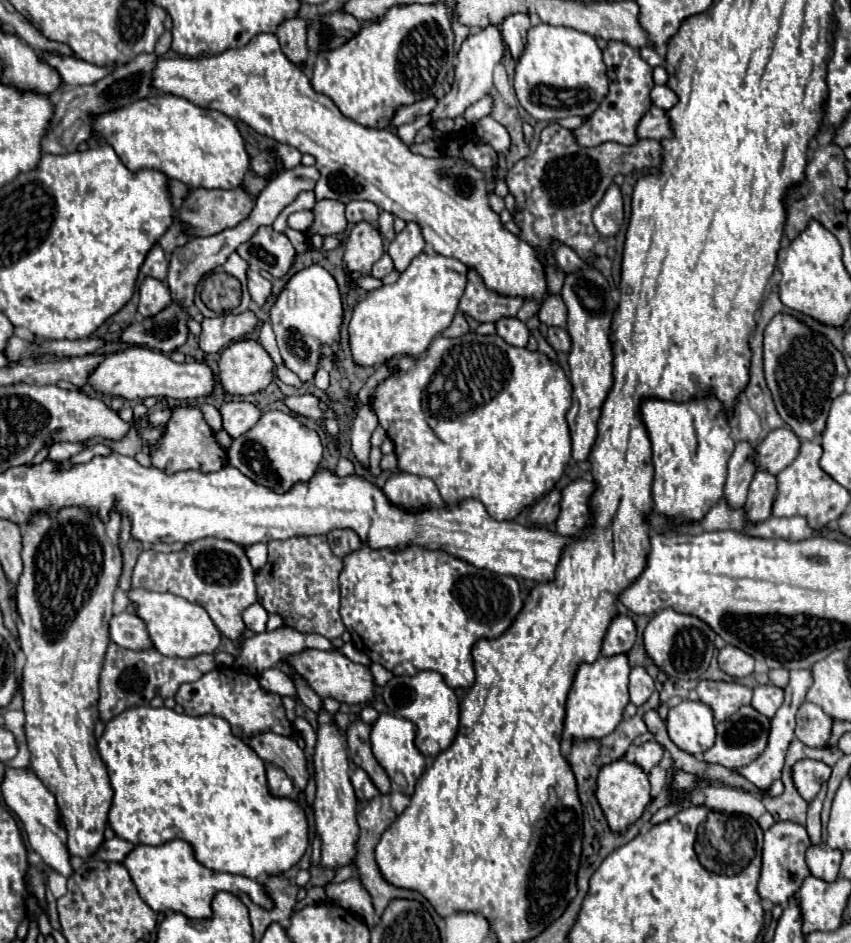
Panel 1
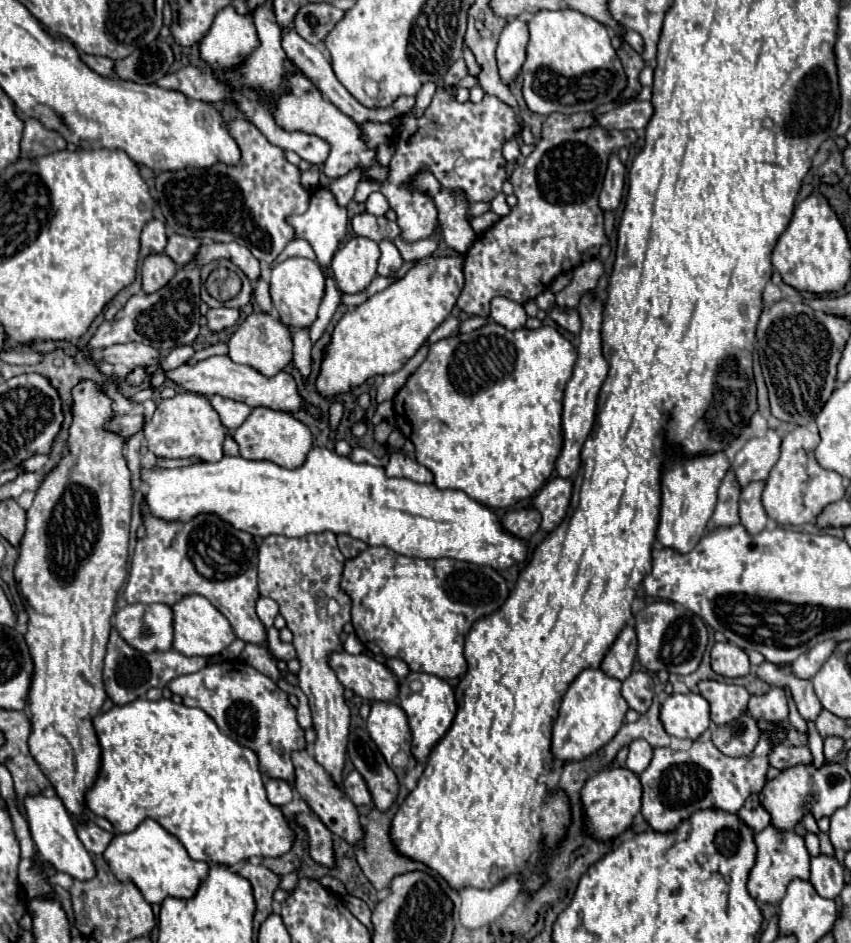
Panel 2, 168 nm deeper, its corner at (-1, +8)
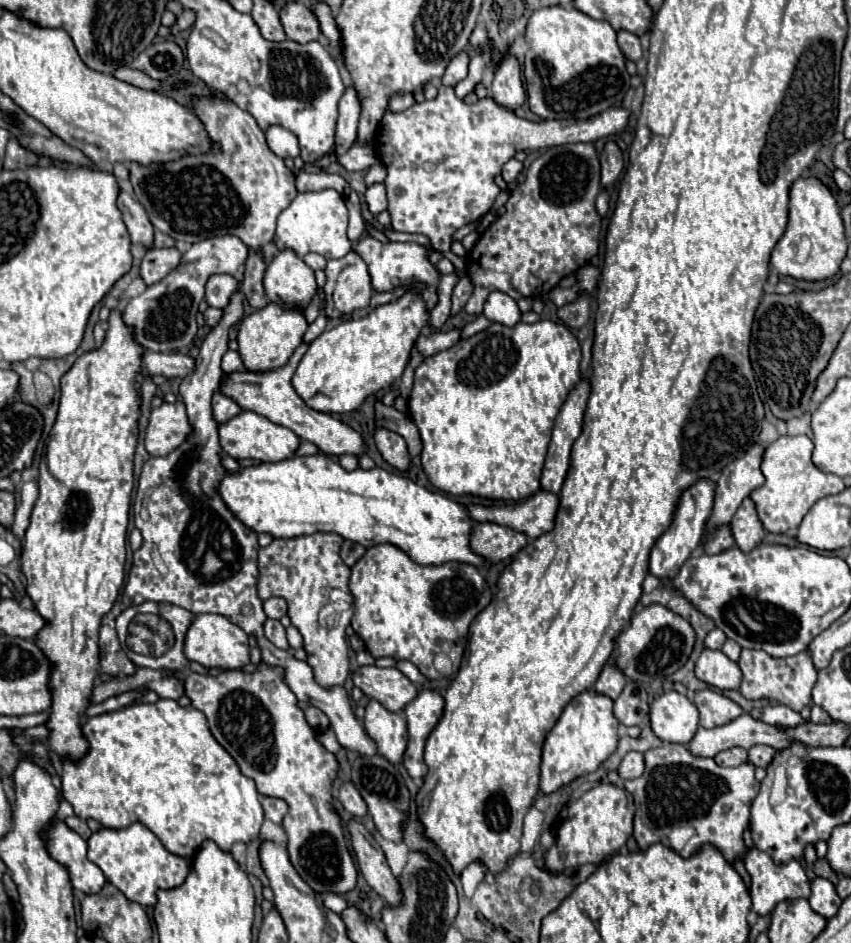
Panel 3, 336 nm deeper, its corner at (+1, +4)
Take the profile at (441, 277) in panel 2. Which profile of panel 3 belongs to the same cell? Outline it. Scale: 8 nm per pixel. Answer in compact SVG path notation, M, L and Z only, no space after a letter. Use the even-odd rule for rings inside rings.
M409 291L397 301L375 307L367 315L341 321L333 329L323 331L303 355L291 383L297 395L315 411L353 411L367 395L389 387L403 375L411 349L427 323L429 309L425 299L419 293Z

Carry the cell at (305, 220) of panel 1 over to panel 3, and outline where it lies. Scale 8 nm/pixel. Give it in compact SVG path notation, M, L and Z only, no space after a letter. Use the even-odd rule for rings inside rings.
M201 97L195 115L205 123L215 143L213 151L167 165L131 165L137 201L149 213L153 227L179 243L193 245L217 235L235 235L251 251L265 253L265 245L275 239L277 215L297 197L295 173L267 147L265 133L255 119L235 103Z

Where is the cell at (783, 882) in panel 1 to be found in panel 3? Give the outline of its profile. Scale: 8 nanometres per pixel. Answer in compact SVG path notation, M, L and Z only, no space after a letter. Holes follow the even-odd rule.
M753 847L745 855L745 869L751 877L751 899L753 899L751 911L755 911L757 915L769 915L777 907L777 903L781 903L785 899L809 897L809 877L803 869L801 861L797 861L797 859L791 859L785 865L777 865L769 853Z

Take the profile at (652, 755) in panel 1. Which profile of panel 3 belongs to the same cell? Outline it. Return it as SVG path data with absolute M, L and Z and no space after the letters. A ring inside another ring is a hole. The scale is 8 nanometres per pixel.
M629 751L621 765L619 765L619 777L621 779L635 779L635 777L641 777L643 775L643 769L645 769L645 761L643 761L643 753L639 751Z

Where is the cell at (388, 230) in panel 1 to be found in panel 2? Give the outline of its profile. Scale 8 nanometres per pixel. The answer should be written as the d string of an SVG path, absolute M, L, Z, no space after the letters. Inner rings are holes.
M377 191L377 193L371 193L371 195L367 197L365 207L367 207L367 213L371 213L371 215L375 215L375 217L381 217L381 215L385 215L385 213L387 213L389 203L387 203L385 195Z

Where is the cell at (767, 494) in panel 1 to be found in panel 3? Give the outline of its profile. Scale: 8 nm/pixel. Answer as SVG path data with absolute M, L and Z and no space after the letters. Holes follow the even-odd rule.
M749 497L739 505L737 513L733 515L731 531L733 531L733 537L735 537L735 545L739 549L743 549L745 553L747 553L747 549L753 549L755 545L759 545L763 541L765 529L759 521L755 503Z

